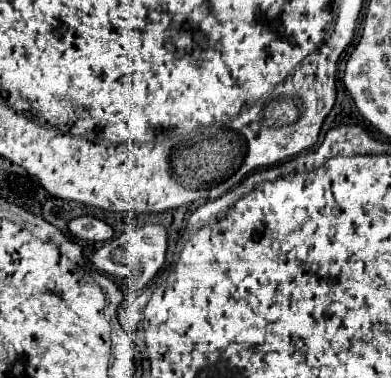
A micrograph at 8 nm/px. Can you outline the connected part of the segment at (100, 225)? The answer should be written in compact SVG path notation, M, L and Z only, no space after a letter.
M83 215L69 221L69 231L73 237L83 241L109 241L113 237L113 229L95 217Z

